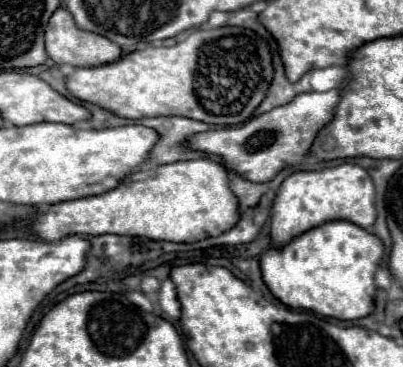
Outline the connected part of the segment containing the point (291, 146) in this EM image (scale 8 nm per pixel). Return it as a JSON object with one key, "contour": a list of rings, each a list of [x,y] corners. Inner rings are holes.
{"contour":[[[341,90],[297,94],[289,104],[273,108],[271,112],[265,112],[261,116],[253,116],[241,126],[195,134],[189,140],[189,148],[221,156],[231,170],[251,182],[269,182],[283,168],[295,166],[303,158],[307,158],[319,130],[333,120],[339,98]]]}

